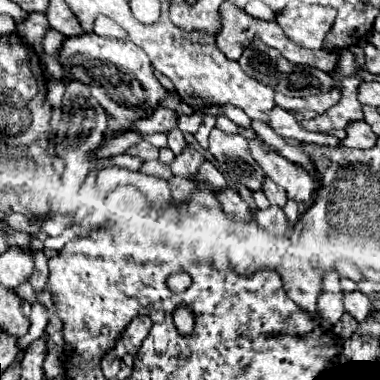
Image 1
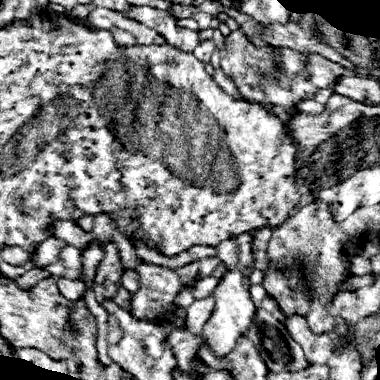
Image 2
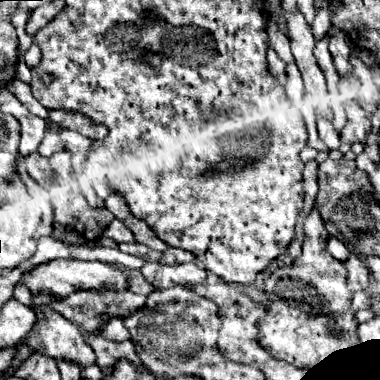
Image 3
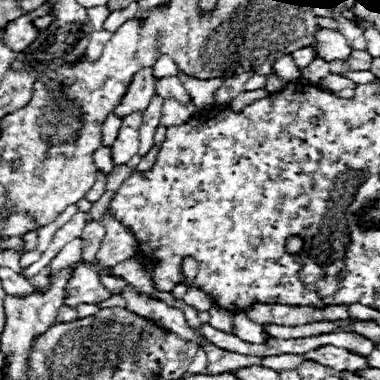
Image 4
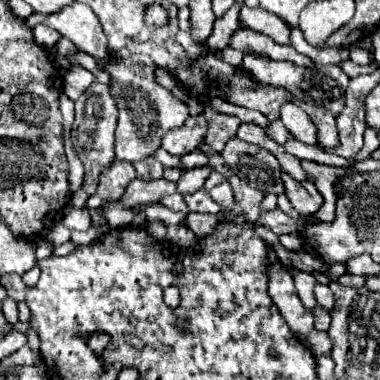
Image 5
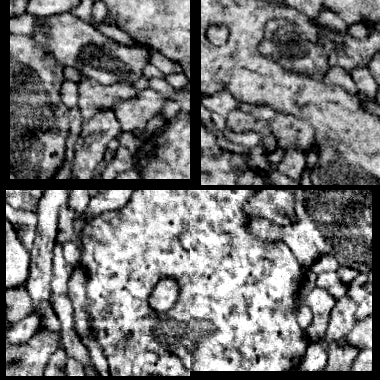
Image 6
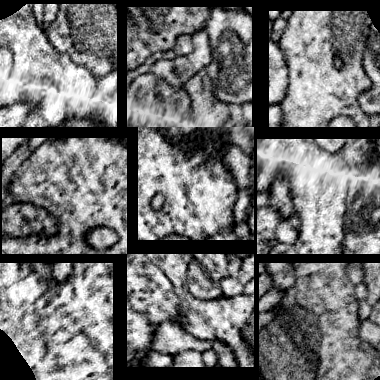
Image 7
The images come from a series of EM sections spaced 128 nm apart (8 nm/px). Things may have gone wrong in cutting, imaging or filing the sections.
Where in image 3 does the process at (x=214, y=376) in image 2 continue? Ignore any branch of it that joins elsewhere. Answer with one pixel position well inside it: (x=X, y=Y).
(x=14, y=321)

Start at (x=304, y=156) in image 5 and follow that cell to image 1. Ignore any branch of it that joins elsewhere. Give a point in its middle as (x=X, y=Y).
(x=361, y=136)

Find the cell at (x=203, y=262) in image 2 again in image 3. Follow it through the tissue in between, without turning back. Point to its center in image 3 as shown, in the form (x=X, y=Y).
(x=116, y=229)

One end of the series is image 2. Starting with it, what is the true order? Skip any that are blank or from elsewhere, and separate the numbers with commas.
2, 3, 4, 6, 7, 1, 5

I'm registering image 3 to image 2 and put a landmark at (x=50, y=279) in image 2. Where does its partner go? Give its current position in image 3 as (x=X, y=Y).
(x=40, y=115)

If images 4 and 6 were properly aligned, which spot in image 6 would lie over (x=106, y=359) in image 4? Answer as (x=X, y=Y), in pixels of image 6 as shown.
(x=19, y=121)

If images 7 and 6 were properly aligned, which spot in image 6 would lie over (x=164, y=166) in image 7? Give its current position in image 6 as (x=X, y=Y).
(x=161, y=213)

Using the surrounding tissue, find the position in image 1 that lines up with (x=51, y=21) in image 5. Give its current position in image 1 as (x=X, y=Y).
(x=32, y=13)

